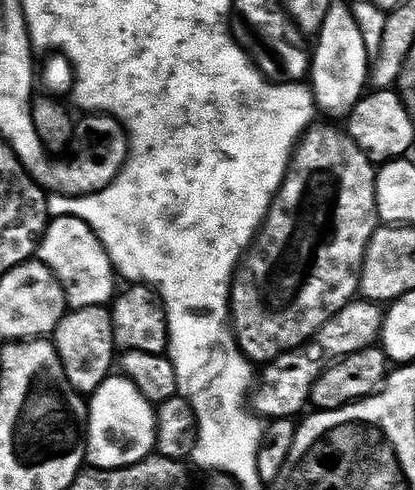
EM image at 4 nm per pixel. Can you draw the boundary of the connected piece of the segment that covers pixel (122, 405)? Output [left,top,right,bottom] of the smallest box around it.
[87,375,158,469]

